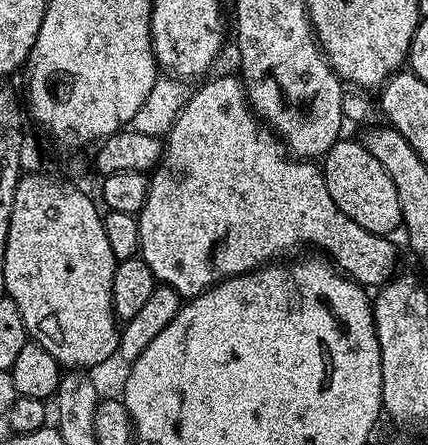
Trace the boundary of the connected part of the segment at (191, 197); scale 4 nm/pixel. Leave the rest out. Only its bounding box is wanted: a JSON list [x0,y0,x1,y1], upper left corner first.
[136,76,399,299]

